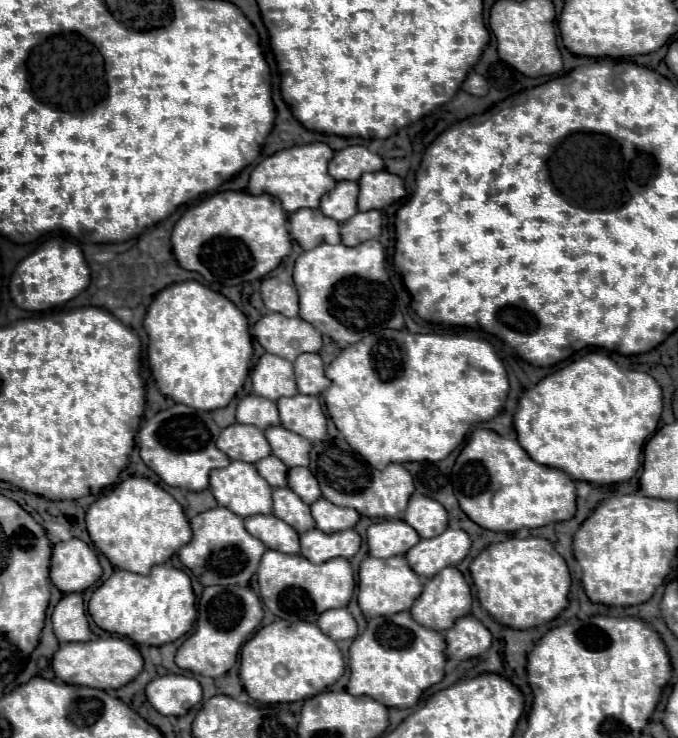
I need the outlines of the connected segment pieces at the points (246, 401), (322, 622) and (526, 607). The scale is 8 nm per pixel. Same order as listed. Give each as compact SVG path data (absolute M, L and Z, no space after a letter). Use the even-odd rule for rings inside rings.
M255 394L245 396L237 404L237 416L235 418L241 424L253 424L253 426L257 426L261 430L279 424L277 404L273 400L267 400L267 398L255 396Z
M339 608L339 610L327 610L319 616L317 626L327 634L331 640L347 640L357 636L357 624L349 610Z
M507 538L489 544L473 562L471 578L481 606L503 626L533 628L557 618L567 606L571 576L565 560L545 538Z

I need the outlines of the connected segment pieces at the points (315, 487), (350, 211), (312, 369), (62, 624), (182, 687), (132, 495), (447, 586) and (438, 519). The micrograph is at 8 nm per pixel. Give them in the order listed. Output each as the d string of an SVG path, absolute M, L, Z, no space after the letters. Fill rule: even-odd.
M289 468L289 488L305 504L313 504L321 498L319 484L315 482L315 476L309 472L309 468Z
M337 182L337 186L321 198L321 212L337 222L345 222L357 214L357 196L357 182Z
M299 354L293 366L295 366L295 382L299 388L299 394L317 396L327 386L331 386L331 380L325 376L323 360L319 354Z
M65 594L55 606L51 622L59 642L87 642L91 638L81 594Z
M165 674L151 680L145 688L149 704L163 716L185 716L201 702L201 684L183 674Z
M131 476L119 482L109 494L97 498L85 514L87 532L115 568L147 574L155 564L167 562L181 546L191 540L191 526L181 504L159 484Z
M449 566L449 568L443 568L439 574L435 574L435 578L429 578L425 582L421 596L411 606L411 616L421 626L427 626L437 632L445 632L455 624L457 618L467 616L469 610L471 610L471 588L459 570Z
M413 494L403 520L417 530L421 538L433 538L447 530L447 510L433 498Z

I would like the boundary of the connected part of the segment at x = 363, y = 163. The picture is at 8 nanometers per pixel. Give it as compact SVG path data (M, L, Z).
M347 146L329 162L329 174L335 180L357 180L361 174L377 170L383 170L383 160L365 146Z

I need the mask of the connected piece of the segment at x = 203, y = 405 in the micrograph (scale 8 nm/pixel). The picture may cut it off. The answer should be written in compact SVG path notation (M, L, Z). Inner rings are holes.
M189 280L163 288L151 302L143 328L149 334L149 368L163 396L195 410L225 408L249 374L253 354L245 314L223 294Z

